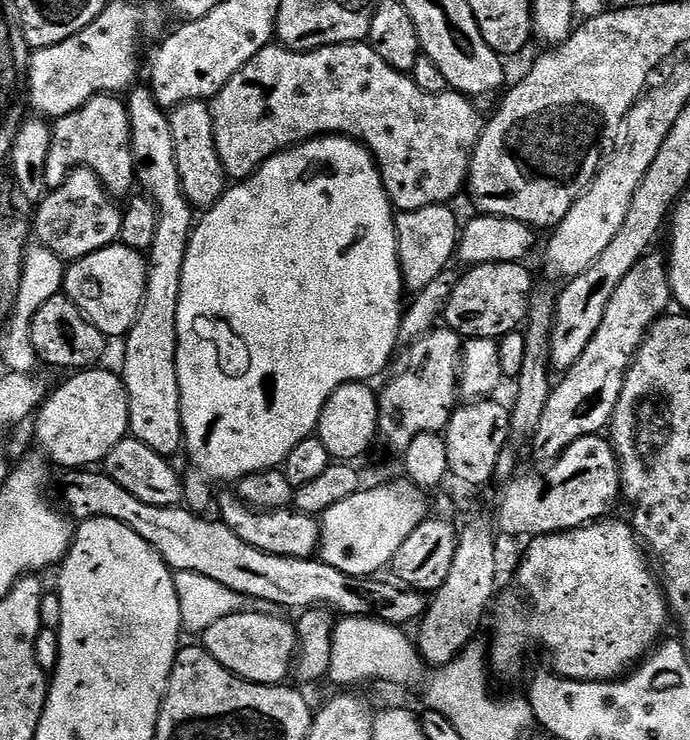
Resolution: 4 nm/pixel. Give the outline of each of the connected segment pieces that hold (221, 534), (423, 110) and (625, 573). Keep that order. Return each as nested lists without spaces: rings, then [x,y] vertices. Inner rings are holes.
[[[68,470],[63,475],[62,508],[73,521],[114,518],[114,522],[130,526],[138,538],[150,542],[169,568],[176,572],[206,574],[206,578],[222,582],[222,586],[249,601],[261,600],[264,606],[277,604],[280,608],[295,610],[322,607],[341,617],[371,616],[374,620],[397,626],[408,626],[411,620],[412,623],[419,621],[424,614],[426,596],[423,592],[413,592],[395,583],[383,584],[380,578],[342,574],[342,570],[334,570],[334,566],[319,558],[282,558],[254,550],[254,546],[246,546],[246,542],[219,519],[196,515],[185,506],[171,508],[138,502],[130,490],[118,486],[114,478],[105,476],[100,470]]]
[[[276,42],[267,44],[265,48],[258,50],[258,54],[254,54],[254,58],[250,58],[250,62],[246,62],[246,66],[242,66],[242,70],[238,70],[238,74],[234,74],[234,78],[230,78],[230,82],[226,82],[226,86],[222,86],[222,90],[210,101],[216,153],[222,162],[225,173],[233,181],[239,182],[246,179],[247,176],[251,176],[260,165],[272,156],[283,152],[285,148],[292,148],[296,144],[305,144],[306,141],[314,140],[317,136],[347,136],[349,140],[357,140],[359,144],[364,145],[372,155],[372,159],[376,162],[376,169],[380,171],[382,186],[386,190],[388,200],[397,213],[417,212],[426,206],[448,204],[459,194],[460,187],[462,189],[465,187],[468,164],[472,161],[472,152],[476,149],[476,143],[485,126],[485,121],[480,120],[479,110],[472,104],[475,103],[469,97],[451,90],[445,90],[439,94],[426,94],[426,90],[422,90],[413,82],[409,73],[400,72],[394,66],[390,66],[390,62],[386,62],[386,58],[382,58],[382,54],[374,51],[372,45],[367,42],[335,44],[325,48],[316,48],[312,52],[295,52]]]
[[[612,519],[597,520],[569,532],[554,532],[527,541],[528,549],[516,568],[516,588],[524,608],[510,609],[508,616],[512,620],[498,617],[492,644],[490,640],[490,668],[495,675],[496,672],[500,676],[518,675],[520,659],[531,648],[540,647],[548,652],[551,671],[566,680],[611,682],[639,665],[657,647],[670,621],[668,601],[631,523]]]

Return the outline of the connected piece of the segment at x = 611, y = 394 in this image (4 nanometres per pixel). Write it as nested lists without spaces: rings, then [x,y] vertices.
[[[656,250],[649,251],[634,270],[618,282],[618,290],[614,290],[610,306],[606,306],[606,314],[602,314],[602,326],[598,326],[594,338],[590,338],[590,346],[586,346],[582,358],[574,362],[572,369],[563,373],[561,380],[564,381],[553,387],[546,410],[542,410],[542,422],[538,422],[538,430],[530,441],[533,454],[544,460],[540,462],[558,459],[570,442],[603,433],[611,425],[628,367],[649,326],[669,311],[668,303],[671,305],[673,300],[665,257],[661,253],[659,256]]]

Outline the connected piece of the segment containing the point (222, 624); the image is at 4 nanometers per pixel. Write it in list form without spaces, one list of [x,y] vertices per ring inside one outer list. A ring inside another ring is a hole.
[[[271,611],[235,612],[214,622],[210,630],[202,633],[202,647],[226,670],[251,684],[280,686],[289,679],[296,659],[296,625],[290,619],[271,616]]]

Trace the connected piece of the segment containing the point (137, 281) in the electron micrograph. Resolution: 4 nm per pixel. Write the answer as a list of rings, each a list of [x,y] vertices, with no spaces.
[[[117,242],[94,254],[86,254],[86,258],[71,261],[64,269],[62,292],[105,338],[124,338],[138,318],[147,281],[148,262],[145,253],[135,252],[133,248]]]

